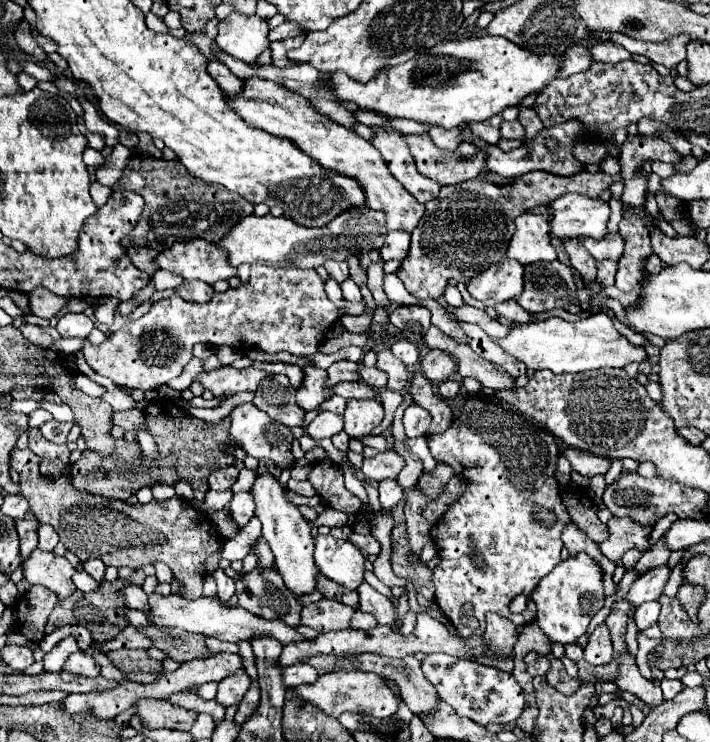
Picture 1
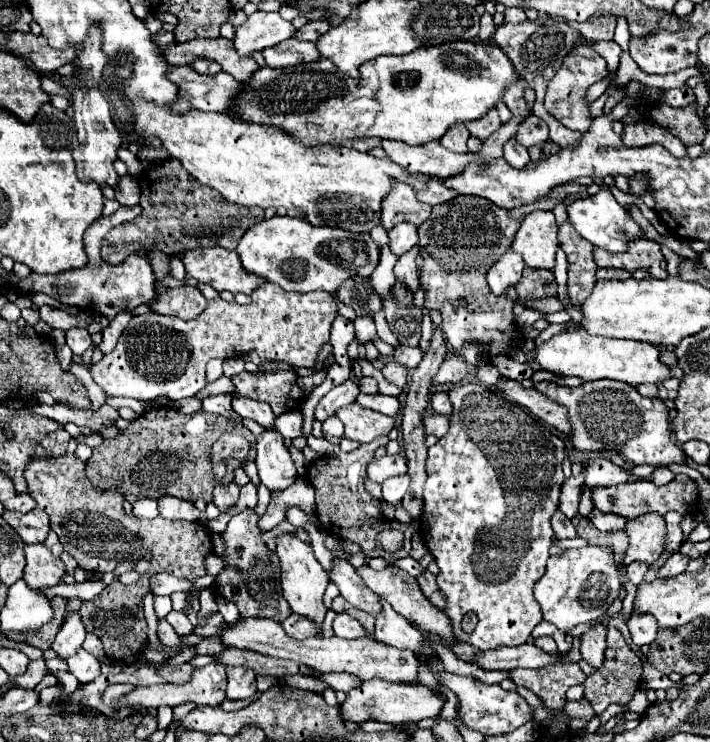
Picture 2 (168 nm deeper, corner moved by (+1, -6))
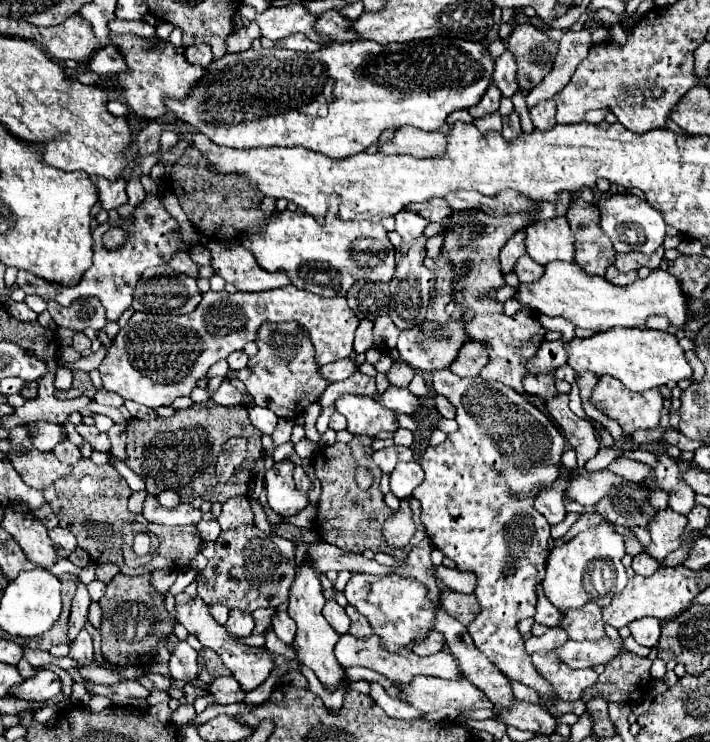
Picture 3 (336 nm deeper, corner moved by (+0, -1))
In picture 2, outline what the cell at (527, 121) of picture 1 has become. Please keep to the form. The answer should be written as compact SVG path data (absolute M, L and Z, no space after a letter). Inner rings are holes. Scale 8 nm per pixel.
M516 81L516 85L510 85L508 91L504 91L502 101L512 111L512 115L528 115L528 107L524 101L524 83Z

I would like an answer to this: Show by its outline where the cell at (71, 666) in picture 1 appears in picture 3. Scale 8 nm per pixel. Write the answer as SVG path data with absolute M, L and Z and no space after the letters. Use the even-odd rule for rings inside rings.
M83 630L75 642L71 644L71 652L69 658L73 658L81 668L93 664L93 644L91 644L91 634L87 630Z

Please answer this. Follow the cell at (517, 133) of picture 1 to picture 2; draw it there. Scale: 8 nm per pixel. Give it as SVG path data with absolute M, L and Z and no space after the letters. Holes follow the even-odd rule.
M534 113L518 127L516 133L516 141L522 143L524 147L532 147L532 145L544 145L548 141L548 125L544 119L536 117Z

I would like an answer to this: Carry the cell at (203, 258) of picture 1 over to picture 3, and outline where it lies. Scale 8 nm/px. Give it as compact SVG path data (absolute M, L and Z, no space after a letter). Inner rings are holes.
M211 240L207 242L207 250L211 252L211 266L215 274L225 282L235 284L237 290L261 292L289 284L285 272L265 272L263 268L257 268L253 254L241 244Z

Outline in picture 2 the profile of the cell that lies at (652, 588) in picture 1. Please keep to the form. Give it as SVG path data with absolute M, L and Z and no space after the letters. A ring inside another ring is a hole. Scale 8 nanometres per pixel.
M674 553L674 555L666 561L666 565L664 565L664 567L660 567L658 577L660 577L660 579L666 579L666 577L680 575L680 573L684 573L684 571L686 571L688 563L690 563L690 557L682 555L682 553Z

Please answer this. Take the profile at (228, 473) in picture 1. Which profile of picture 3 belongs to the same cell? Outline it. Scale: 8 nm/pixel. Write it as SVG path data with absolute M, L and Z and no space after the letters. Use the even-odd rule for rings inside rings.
M233 496L227 502L223 502L221 516L217 518L221 524L221 530L233 528L237 524L251 524L253 522L253 508L247 496Z

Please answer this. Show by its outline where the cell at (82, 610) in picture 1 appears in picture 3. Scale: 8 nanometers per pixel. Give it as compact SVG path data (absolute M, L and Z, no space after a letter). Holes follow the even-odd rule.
M117 574L109 584L105 596L99 600L103 610L101 620L101 652L113 664L145 666L157 652L159 638L173 634L175 618L167 614L161 596L153 590L149 574L125 576Z

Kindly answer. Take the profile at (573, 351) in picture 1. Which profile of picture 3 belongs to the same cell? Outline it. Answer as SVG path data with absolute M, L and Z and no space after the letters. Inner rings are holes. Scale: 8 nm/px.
M617 326L605 332L597 332L589 338L573 338L565 342L565 350L569 356L567 362L575 372L589 370L597 376L609 374L621 380L633 392L645 392L667 382L679 382L683 378L691 378L693 374L691 366L683 356L683 348L677 344L677 338L659 330Z

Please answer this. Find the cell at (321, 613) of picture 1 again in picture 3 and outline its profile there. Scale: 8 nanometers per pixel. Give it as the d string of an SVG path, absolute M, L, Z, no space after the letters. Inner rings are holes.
M285 610L275 612L275 616L273 616L271 624L273 624L273 632L277 634L277 638L279 638L281 642L291 644L291 642L295 640L295 634L297 634L297 624L295 624L295 620L293 620L293 618L291 618Z

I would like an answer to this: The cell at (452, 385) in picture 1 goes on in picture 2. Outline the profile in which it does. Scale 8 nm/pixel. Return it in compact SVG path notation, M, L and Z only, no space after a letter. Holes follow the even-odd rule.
M434 393L430 403L432 403L432 409L440 415L450 415L452 413L452 403L450 403L446 393Z

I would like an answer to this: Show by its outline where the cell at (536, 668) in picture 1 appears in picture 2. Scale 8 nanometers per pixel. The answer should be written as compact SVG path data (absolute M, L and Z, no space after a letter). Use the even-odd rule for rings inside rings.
M564 663L543 670L516 668L510 677L516 685L522 685L538 695L552 711L562 711L566 705L566 691L572 685L582 685L586 679L578 663Z

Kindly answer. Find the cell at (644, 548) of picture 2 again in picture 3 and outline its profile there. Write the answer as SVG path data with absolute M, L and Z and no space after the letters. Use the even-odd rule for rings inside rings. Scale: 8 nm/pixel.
M671 508L659 510L647 524L651 542L643 550L661 562L669 552L681 546L679 538L685 530L685 524L687 524L687 516L677 516Z

